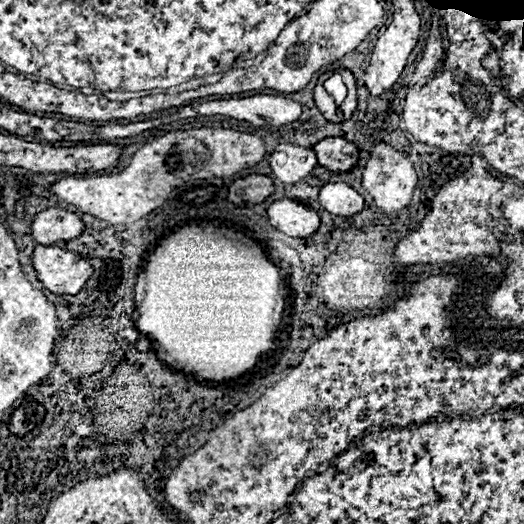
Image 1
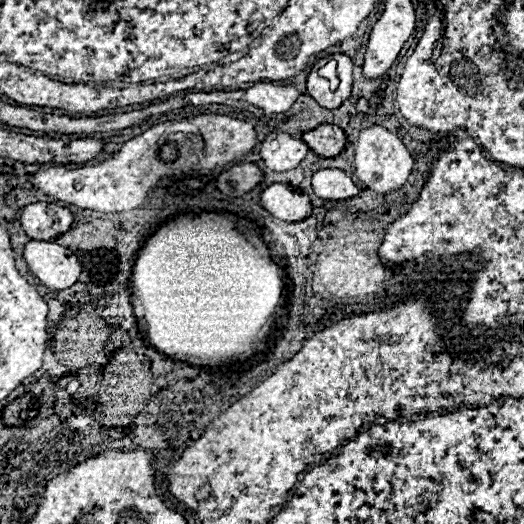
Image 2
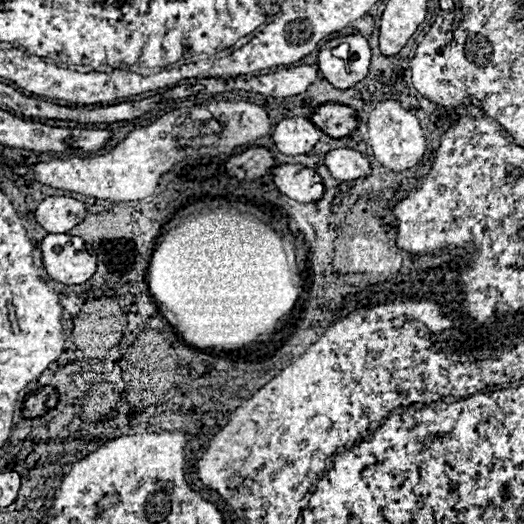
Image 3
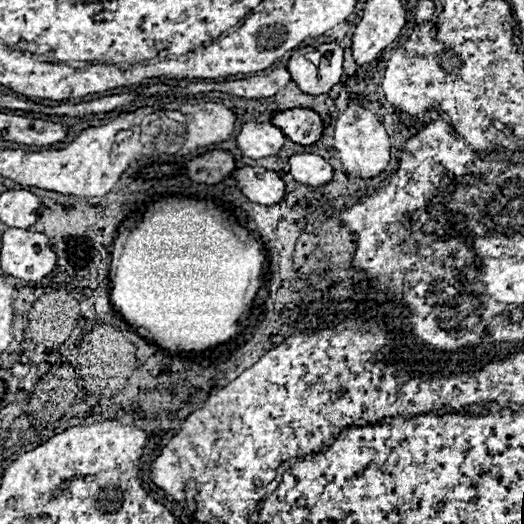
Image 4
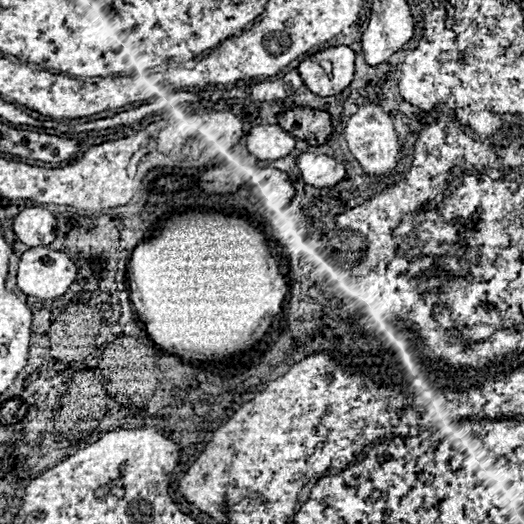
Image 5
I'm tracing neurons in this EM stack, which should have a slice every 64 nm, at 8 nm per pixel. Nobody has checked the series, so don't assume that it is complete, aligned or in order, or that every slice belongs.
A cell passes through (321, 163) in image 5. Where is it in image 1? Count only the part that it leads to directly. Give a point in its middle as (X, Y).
(344, 201)

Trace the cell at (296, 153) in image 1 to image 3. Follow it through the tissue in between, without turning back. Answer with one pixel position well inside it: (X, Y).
(295, 136)

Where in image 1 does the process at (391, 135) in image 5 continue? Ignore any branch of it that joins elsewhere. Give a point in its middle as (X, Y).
(390, 177)

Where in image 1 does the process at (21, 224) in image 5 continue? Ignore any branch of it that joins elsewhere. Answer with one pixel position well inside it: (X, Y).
(49, 226)

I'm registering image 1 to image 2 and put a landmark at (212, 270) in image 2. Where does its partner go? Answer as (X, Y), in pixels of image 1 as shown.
(216, 279)

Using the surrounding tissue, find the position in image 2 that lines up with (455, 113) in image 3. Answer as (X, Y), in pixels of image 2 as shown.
(439, 133)

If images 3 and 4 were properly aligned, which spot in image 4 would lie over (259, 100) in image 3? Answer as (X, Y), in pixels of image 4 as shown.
(229, 104)

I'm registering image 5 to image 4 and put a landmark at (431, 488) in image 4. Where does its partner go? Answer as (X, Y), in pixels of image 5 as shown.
(458, 495)

